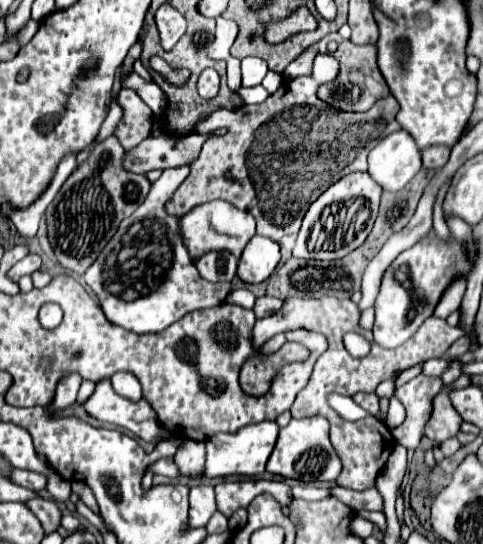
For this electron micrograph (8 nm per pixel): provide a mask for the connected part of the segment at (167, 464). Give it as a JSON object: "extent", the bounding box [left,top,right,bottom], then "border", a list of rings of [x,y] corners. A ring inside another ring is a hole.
{"extent":[146,457,180,478],"border":[[[173,457],[159,459],[146,469],[146,472],[148,471],[153,472],[153,474],[167,476],[170,478],[176,478],[180,476]]]}

